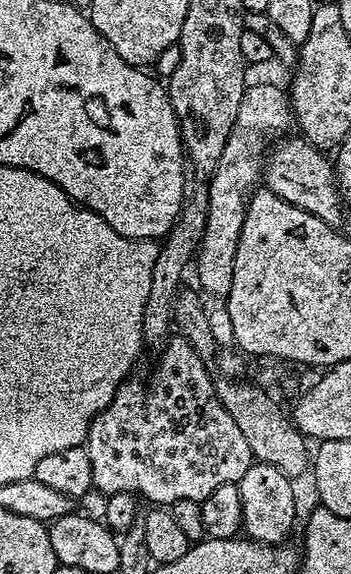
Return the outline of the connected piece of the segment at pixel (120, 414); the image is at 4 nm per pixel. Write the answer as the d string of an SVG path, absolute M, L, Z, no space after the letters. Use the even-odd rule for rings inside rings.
M170 339L160 356L149 385L144 388L136 378L126 380L121 391L89 427L87 447L93 488L105 496L131 492L142 501L150 500L148 503L153 506L172 506L180 500L200 502L219 490L219 486L241 481L255 462L251 446L247 446L247 438L243 438L231 414L223 410L223 402L219 402L213 385L214 377L209 376L210 365L195 354L187 341Z

